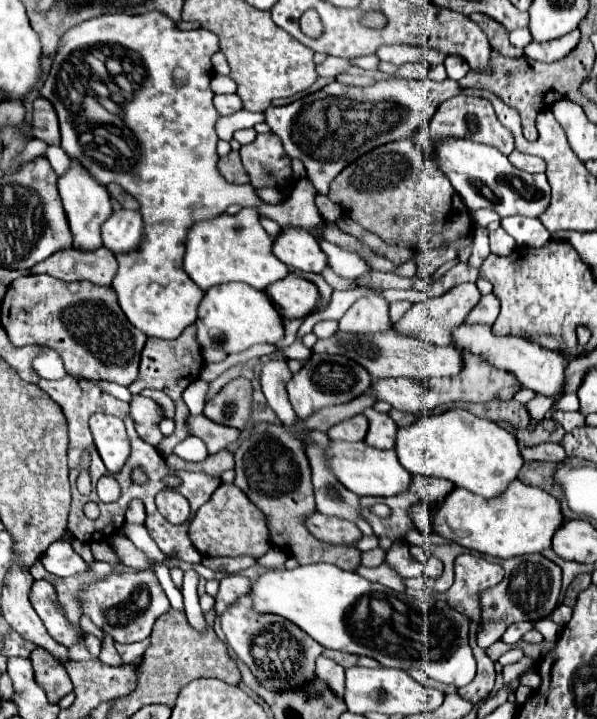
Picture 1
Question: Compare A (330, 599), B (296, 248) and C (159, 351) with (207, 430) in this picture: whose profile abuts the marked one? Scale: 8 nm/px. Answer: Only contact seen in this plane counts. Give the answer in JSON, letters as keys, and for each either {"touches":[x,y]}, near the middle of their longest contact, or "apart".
{"A":"apart","B":"apart","C":{"touches":[186,425]}}

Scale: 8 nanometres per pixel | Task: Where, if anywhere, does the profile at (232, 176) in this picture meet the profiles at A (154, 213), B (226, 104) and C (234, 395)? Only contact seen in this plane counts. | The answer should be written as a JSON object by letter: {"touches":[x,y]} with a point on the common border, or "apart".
{"A":{"touches":[225,179]},"B":"apart","C":"apart"}

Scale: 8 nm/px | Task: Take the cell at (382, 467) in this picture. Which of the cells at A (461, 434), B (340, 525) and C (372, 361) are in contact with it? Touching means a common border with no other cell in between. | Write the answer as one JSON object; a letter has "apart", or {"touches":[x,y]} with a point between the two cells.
{"A":{"touches":[401,464]},"B":"apart","C":"apart"}

